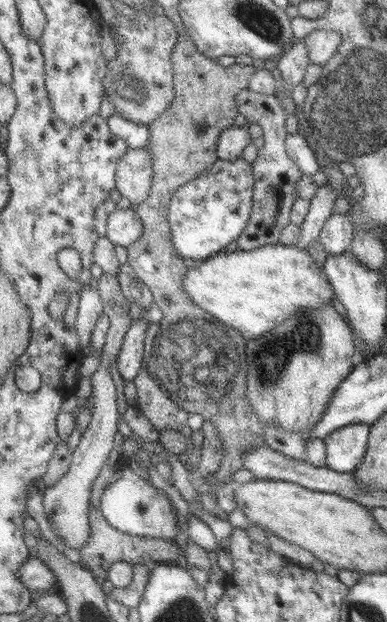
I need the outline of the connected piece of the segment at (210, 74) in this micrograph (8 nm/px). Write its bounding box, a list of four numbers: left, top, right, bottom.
[128,23,265,485]

